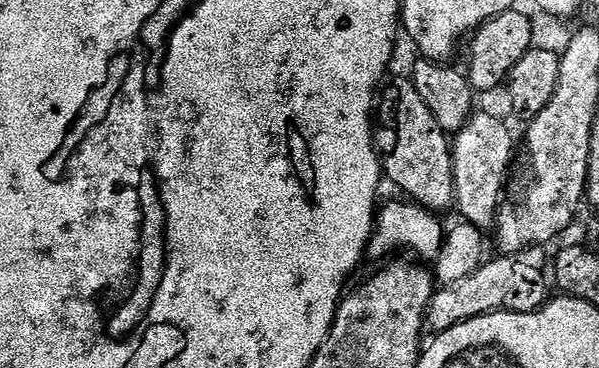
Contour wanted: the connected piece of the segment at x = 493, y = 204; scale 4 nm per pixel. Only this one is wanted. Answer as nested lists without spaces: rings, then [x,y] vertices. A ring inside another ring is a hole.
[[[475,112],[465,127],[453,134],[452,152],[454,204],[457,212],[462,212],[461,220],[483,231],[493,230],[508,189],[510,160],[514,157],[514,137],[509,127],[490,113]]]

